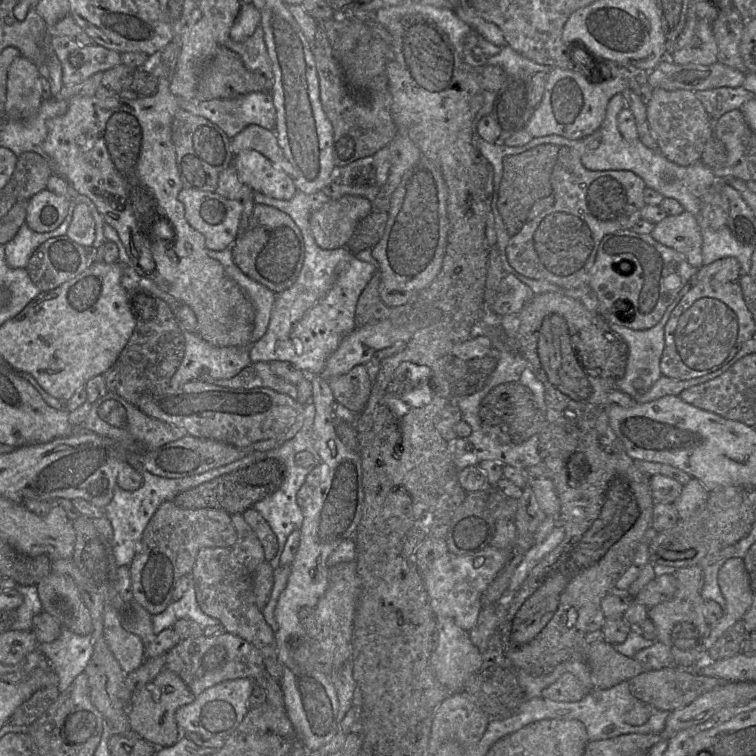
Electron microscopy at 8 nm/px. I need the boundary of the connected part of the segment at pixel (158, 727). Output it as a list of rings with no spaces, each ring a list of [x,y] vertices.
[[[166,669],[152,683],[133,693],[128,712],[130,725],[139,737],[158,748],[175,747],[187,737],[187,732],[177,722],[177,714],[192,705],[196,698],[178,673]]]

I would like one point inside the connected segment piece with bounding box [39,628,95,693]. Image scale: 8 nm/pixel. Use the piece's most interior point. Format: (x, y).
(69, 655)

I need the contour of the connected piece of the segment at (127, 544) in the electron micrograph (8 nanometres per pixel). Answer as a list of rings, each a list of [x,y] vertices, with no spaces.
[[[129,450],[126,455],[126,461],[135,469],[142,472],[143,484],[137,490],[127,490],[121,487],[118,483],[114,496],[105,509],[105,515],[109,517],[114,529],[114,538],[112,542],[114,556],[117,565],[130,566],[135,556],[140,551],[144,533],[156,514],[157,510],[164,501],[172,500],[182,491],[191,489],[201,483],[213,480],[219,476],[241,469],[251,463],[261,459],[266,459],[266,454],[262,451],[256,451],[247,454],[243,458],[231,462],[229,464],[210,469],[206,472],[184,477],[184,478],[166,478],[152,474],[144,468],[143,457],[145,453],[138,453]]]

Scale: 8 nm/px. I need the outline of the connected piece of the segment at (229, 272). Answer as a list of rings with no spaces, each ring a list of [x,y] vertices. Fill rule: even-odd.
[[[231,247],[218,251],[208,249],[208,254],[221,263],[226,275],[238,284],[253,303],[255,317],[252,343],[259,340],[268,329],[276,294],[266,286],[251,279],[236,265]]]

